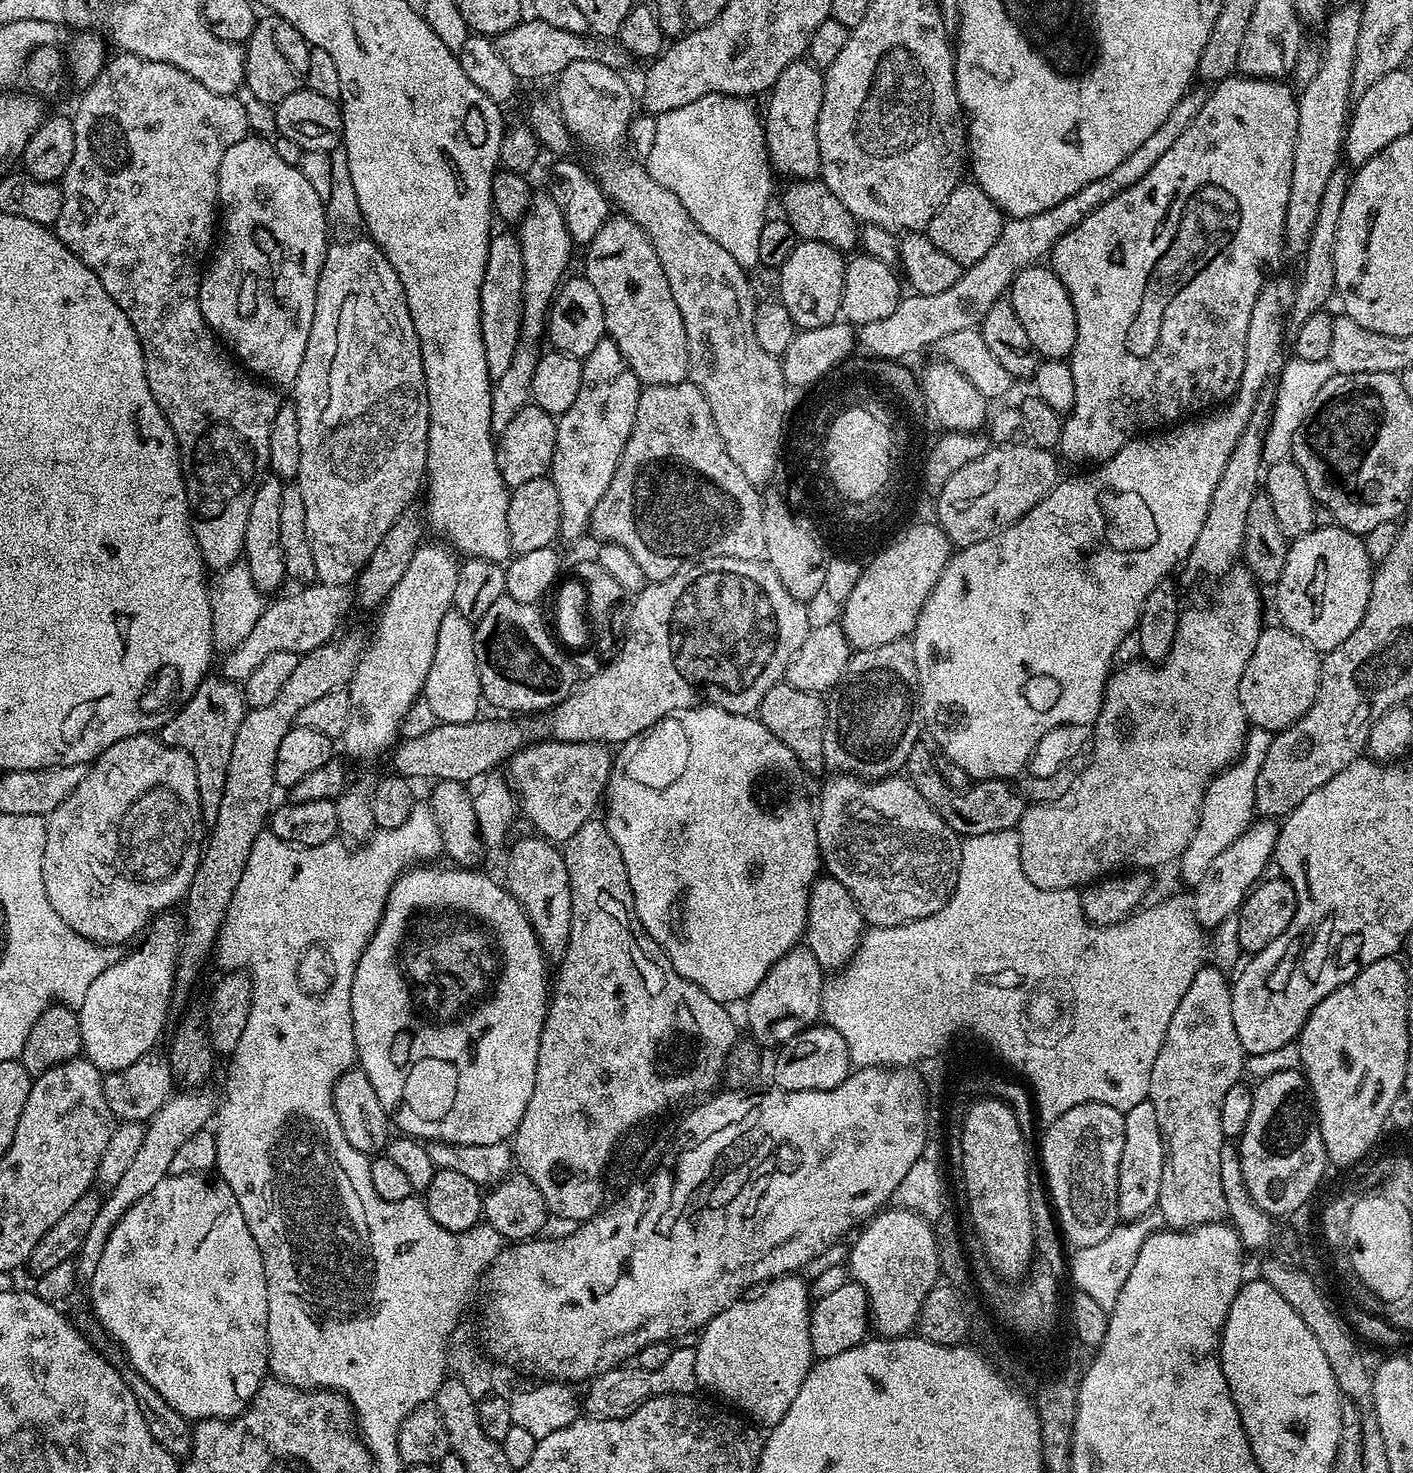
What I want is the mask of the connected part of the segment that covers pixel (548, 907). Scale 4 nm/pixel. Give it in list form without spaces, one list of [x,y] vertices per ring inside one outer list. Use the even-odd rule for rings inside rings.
[[[531,834],[520,840],[508,852],[508,865],[504,868],[503,879],[508,893],[522,906],[540,948],[549,961],[564,959],[566,946],[570,942],[572,921],[572,891],[570,874],[566,870],[563,851],[555,843],[539,835]]]

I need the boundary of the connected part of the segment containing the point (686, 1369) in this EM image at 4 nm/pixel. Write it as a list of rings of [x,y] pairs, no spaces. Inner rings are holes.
[[[676,1346],[673,1347],[670,1359],[666,1361],[666,1366],[660,1367],[659,1370],[642,1372],[635,1366],[611,1368],[609,1372],[604,1372],[601,1376],[595,1377],[587,1385],[587,1388],[589,1387],[588,1397],[583,1397],[583,1407],[593,1416],[622,1418],[629,1416],[634,1410],[638,1410],[638,1406],[642,1406],[655,1396],[695,1393],[698,1388],[696,1371],[694,1370],[695,1361],[695,1347],[679,1348]]]

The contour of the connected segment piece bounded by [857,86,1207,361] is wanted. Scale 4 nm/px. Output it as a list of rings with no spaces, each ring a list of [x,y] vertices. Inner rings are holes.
[[[1199,86],[1188,92],[1170,110],[1169,117],[1162,122],[1154,134],[1146,138],[1129,158],[1116,166],[1110,173],[1094,182],[1087,183],[1082,190],[1070,198],[1063,199],[1050,210],[1028,216],[1011,217],[1004,223],[1002,233],[994,245],[976,262],[969,265],[960,275],[958,282],[944,290],[942,294],[918,295],[911,293],[901,297],[893,314],[881,321],[863,324],[857,331],[857,341],[871,355],[880,359],[904,360],[906,356],[920,351],[932,344],[937,345],[942,338],[955,331],[979,327],[991,306],[1001,299],[1010,289],[1012,280],[1024,268],[1045,259],[1055,246],[1058,238],[1068,233],[1081,220],[1088,217],[1097,208],[1105,205],[1124,189],[1141,181],[1153,169],[1154,163],[1166,154],[1174,142],[1185,133],[1187,126],[1198,116],[1205,105],[1207,91]]]

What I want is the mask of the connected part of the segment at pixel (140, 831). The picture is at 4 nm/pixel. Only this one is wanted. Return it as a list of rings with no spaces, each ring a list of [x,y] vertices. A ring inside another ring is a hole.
[[[152,734],[122,738],[122,742],[114,742],[114,746],[110,746],[99,758],[92,761],[82,782],[78,782],[76,789],[46,817],[46,850],[42,854],[42,882],[46,882],[46,898],[50,898],[50,906],[58,910],[62,922],[66,922],[66,926],[70,926],[70,930],[74,930],[82,938],[92,940],[95,944],[124,946],[131,936],[139,937],[155,917],[167,913],[175,904],[177,907],[183,901],[184,895],[190,890],[194,870],[200,864],[200,854],[205,843],[206,821],[200,805],[198,774],[194,770],[190,754],[162,743]]]

